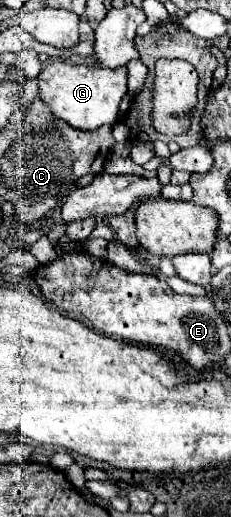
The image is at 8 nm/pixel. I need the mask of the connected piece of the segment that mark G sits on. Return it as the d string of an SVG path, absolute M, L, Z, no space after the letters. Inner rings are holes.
M52 62L46 64L38 76L38 98L50 108L56 120L70 124L76 130L96 130L104 124L116 124L118 104L128 92L126 88L126 68L86 68L72 62Z

